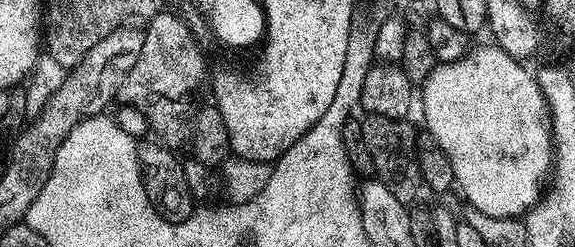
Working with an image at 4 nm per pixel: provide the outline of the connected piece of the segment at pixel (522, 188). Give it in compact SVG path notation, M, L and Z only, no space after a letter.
M489 43L471 49L454 61L437 63L422 82L423 128L436 140L438 147L442 147L446 159L450 159L456 185L464 192L471 208L486 211L486 215L495 217L519 218L540 200L542 186L550 173L552 156L548 104L533 70L523 69L520 66L523 64L499 45Z

